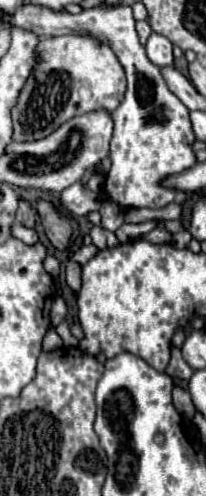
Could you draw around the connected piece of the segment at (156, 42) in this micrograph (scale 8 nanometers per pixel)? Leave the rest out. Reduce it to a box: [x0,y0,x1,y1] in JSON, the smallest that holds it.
[145,32,173,68]

